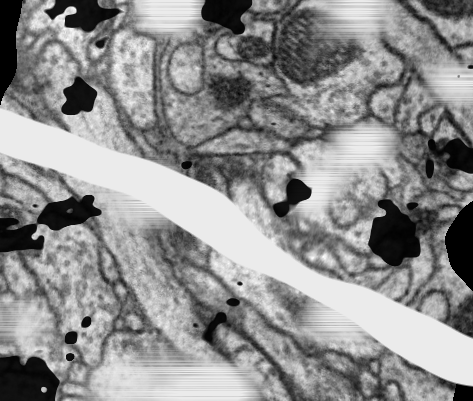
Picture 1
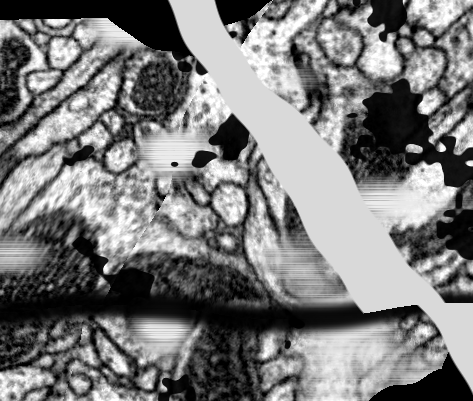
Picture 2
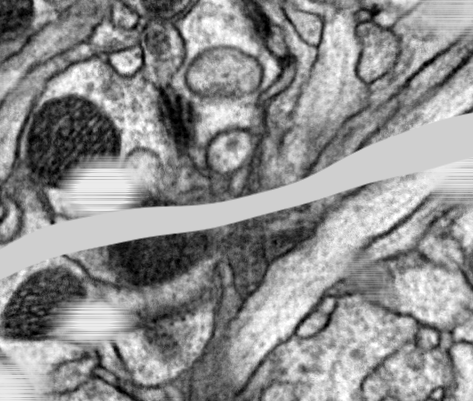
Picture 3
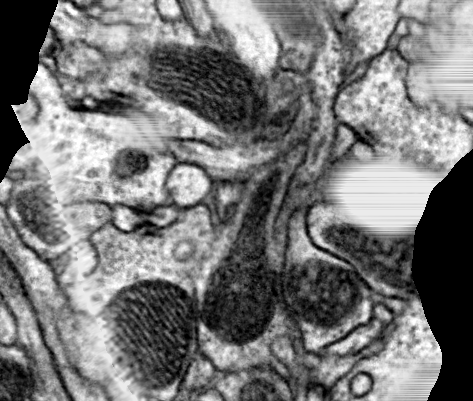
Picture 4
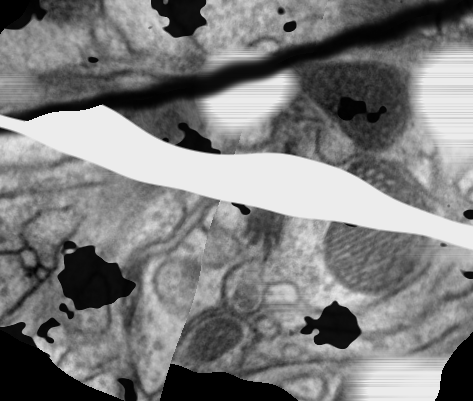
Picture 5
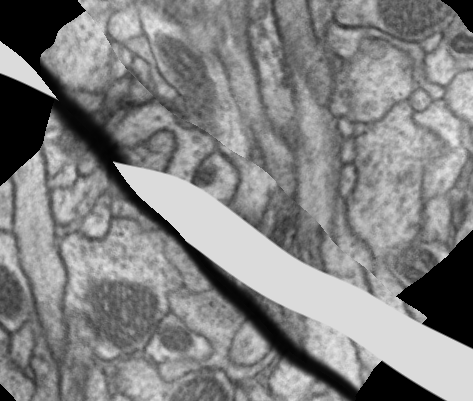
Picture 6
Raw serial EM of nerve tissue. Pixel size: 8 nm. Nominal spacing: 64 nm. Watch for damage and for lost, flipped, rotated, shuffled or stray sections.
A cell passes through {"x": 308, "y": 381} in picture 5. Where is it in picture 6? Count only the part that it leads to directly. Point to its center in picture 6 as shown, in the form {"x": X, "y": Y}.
{"x": 1, "y": 200}

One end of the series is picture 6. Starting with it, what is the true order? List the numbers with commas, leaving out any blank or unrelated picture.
6, 1, 3, 5, 2, 4

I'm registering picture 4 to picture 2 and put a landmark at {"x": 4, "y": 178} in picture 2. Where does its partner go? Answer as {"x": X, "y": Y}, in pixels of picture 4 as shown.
{"x": 85, "y": 385}

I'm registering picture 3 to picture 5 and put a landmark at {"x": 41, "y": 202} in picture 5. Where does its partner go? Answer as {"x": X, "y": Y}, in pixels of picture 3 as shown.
{"x": 397, "y": 73}

